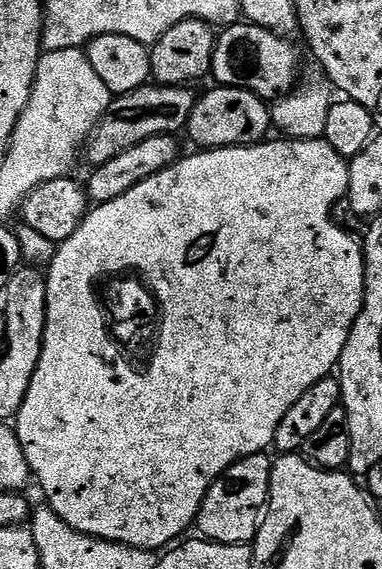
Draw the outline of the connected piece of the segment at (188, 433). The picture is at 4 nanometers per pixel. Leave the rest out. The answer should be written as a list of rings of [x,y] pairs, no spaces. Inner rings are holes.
[[[325,137],[277,138],[250,146],[195,150],[195,155],[179,158],[168,169],[128,189],[128,193],[97,204],[82,220],[76,233],[68,241],[57,244],[54,260],[45,272],[44,345],[36,373],[32,373],[28,393],[16,416],[16,430],[31,476],[42,486],[45,506],[52,508],[60,521],[72,529],[109,543],[123,543],[125,547],[155,553],[177,544],[187,534],[185,531],[195,526],[204,497],[215,481],[236,461],[263,454],[273,444],[276,429],[280,421],[284,421],[284,413],[288,413],[288,409],[292,409],[292,405],[296,405],[316,381],[327,378],[333,372],[330,370],[341,364],[344,345],[366,296],[363,244],[359,240],[357,243],[330,220],[334,203],[341,199],[343,202],[350,190],[350,164]],[[118,267],[142,267],[142,271],[154,279],[158,295],[162,295],[158,303],[166,303],[166,327],[156,327],[154,356],[149,356],[146,375],[134,375],[134,371],[126,367],[126,361],[118,359],[118,351],[110,347],[110,339],[106,339],[106,331],[102,331],[102,315],[98,315],[98,307],[94,307],[94,295],[90,295],[90,279],[102,275],[102,271],[118,271]]]

